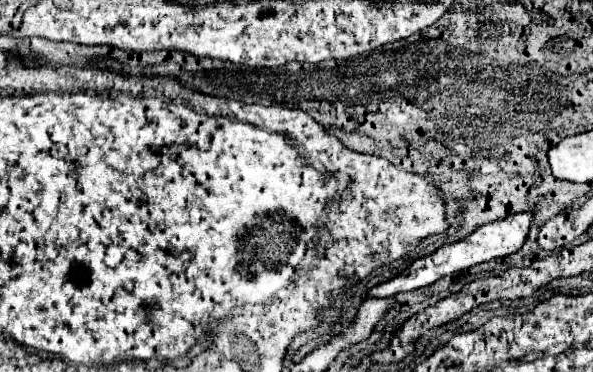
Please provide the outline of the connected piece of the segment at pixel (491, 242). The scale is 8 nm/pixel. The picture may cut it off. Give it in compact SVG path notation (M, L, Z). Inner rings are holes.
M509 214L507 218L503 220L495 220L495 222L489 222L489 224L483 224L479 226L475 232L471 232L465 240L459 240L459 242L453 242L453 244L445 244L441 248L437 248L433 254L425 256L425 258L417 258L407 270L403 270L399 276L383 282L383 284L377 284L373 286L369 292L367 292L367 298L391 298L399 292L409 292L409 290L415 290L415 288L423 288L423 286L429 286L433 284L435 280L447 276L447 274L453 274L453 272L459 272L459 270L465 270L469 266L475 266L475 264L481 264L481 262L487 262L487 260L493 260L497 256L507 256L507 254L513 254L517 252L521 246L523 246L523 240L529 232L529 224L531 224L531 214Z

